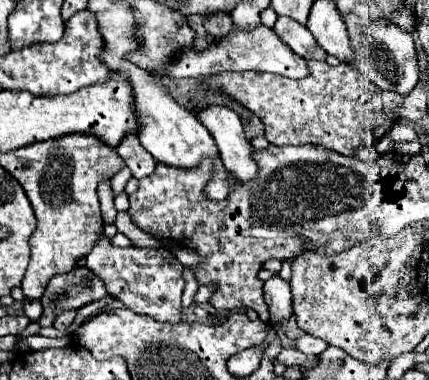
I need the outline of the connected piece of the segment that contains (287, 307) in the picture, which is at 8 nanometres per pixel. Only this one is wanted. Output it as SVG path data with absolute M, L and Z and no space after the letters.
M279 275L265 281L265 301L269 305L269 323L275 327L283 321L289 321L293 315L293 303L291 303L291 287L285 283Z

